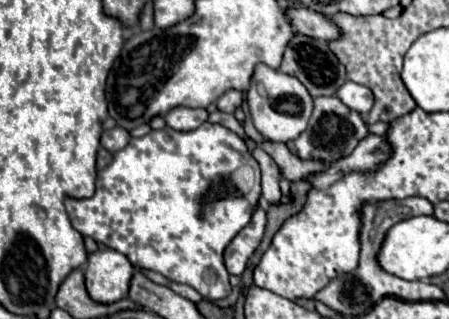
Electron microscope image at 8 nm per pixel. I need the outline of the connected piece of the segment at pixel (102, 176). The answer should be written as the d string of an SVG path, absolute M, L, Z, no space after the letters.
M204 122L202 126L198 126L196 130L190 132L178 132L172 128L162 128L162 130L150 130L146 136L142 138L130 138L128 146L124 150L118 150L112 154L112 162L98 170L96 176L96 192L90 198L84 200L76 200L76 198L66 198L66 212L70 216L72 226L82 234L82 236L90 236L94 238L98 244L106 244L108 248L124 254L132 266L138 268L148 268L154 272L160 272L164 278L178 282L178 284L188 284L192 286L196 292L200 292L202 298L206 300L220 300L220 296L228 296L230 294L230 274L224 266L224 248L230 244L230 240L250 222L252 212L256 210L260 198L260 166L254 160L254 156L248 152L244 140L240 136L236 136L232 130L220 126L220 124L212 124L212 122Z

